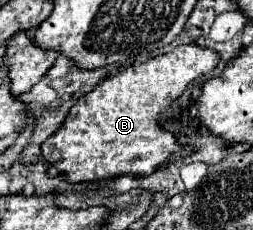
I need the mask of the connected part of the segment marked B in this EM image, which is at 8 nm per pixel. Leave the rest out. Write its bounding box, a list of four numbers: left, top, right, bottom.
[41,44,219,182]

